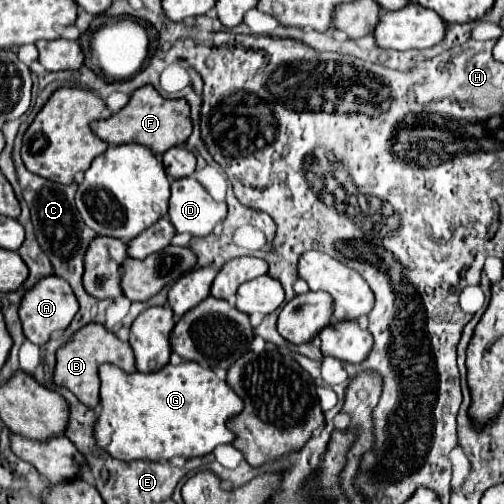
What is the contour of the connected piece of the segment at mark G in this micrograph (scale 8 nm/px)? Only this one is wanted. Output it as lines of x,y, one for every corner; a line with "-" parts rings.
180,362
178,366
162,366
164,370
156,372
124,372
114,364
104,364
98,368
102,388
100,388
100,414
94,424
94,440
98,448
106,450
112,458
132,462
132,460
152,460
164,462
174,456
196,458
210,454
218,444
230,444
234,434
226,428
226,420
240,414
244,408
240,396
220,380
210,368
204,368
196,362

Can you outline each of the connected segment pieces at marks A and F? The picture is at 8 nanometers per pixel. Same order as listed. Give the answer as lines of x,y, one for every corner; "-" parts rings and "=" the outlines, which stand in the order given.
54,274
42,276
32,288
28,288
22,302
20,302
20,310
18,310
22,328
24,328
24,336
38,346
48,342
48,338
54,332
64,330
72,322
76,312
78,312
78,300
76,300
70,284
=
142,86
132,92
128,104
112,114
106,120
96,120
92,122
92,132
108,142
108,144
128,144
136,142
142,146
148,146
154,154
164,154
172,146
180,146
188,140
192,132
192,122
190,122
190,106
186,100
168,100
162,98
152,86

